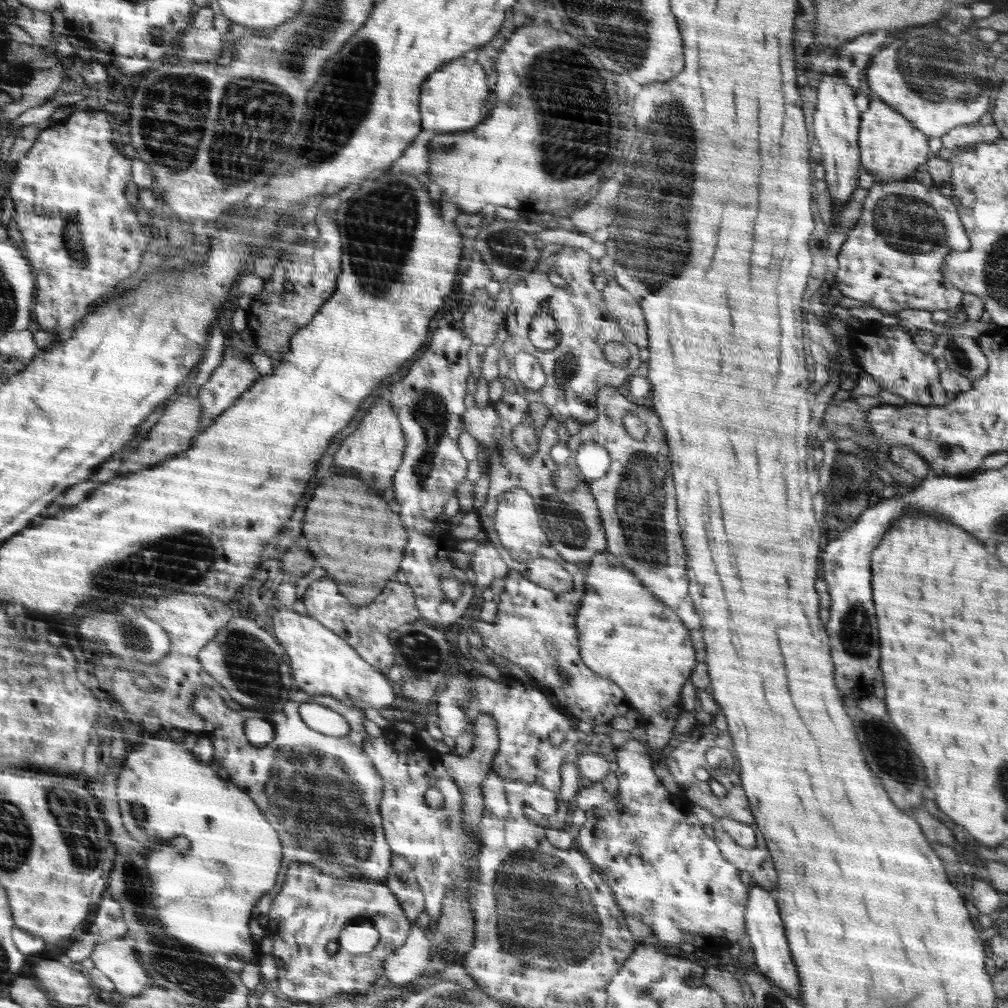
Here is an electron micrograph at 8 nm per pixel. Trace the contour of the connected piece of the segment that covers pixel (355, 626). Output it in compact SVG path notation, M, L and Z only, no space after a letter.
M328 574L328 580L320 580L312 584L306 592L303 602L306 612L316 620L321 621L326 628L333 629L338 636L343 637L350 645L353 645L357 652L376 668L393 667L396 664L395 653L389 635L402 624L418 620L419 613L414 606L414 594L398 580L391 580L386 583L386 592L378 596L370 604L357 606L349 603L348 597L340 591L338 582Z

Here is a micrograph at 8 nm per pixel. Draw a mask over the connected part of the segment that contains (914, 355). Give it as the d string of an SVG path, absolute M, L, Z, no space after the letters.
M863 322L859 329L853 328L847 336L847 344L857 366L868 373L876 384L907 400L907 404L922 406L942 406L949 403L943 391L939 373L942 364L930 353L922 352L912 341L911 328L905 325L889 326L883 329L879 324Z

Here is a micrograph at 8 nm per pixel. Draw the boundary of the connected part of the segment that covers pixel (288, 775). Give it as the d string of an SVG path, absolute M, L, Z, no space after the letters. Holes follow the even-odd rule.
M201 690L194 700L194 713L202 717L201 734L212 742L214 756L220 756L220 766L230 774L230 780L234 780L240 790L250 792L250 798L266 814L270 824L282 832L283 861L276 886L268 891L268 896L258 900L259 914L269 913L273 898L285 884L287 870L293 864L309 864L337 879L384 882L388 878L393 850L388 848L381 808L378 808L383 780L362 750L362 742L367 738L362 726L362 710L348 708L328 694L310 696L306 692L296 692L290 702L284 704L282 712L270 716L274 742L260 748L254 748L244 738L244 722L252 718L252 710L234 712L218 692ZM304 702L318 702L342 714L352 728L350 734L346 738L334 738L308 728L298 714L300 704ZM362 794L366 800L362 800Z

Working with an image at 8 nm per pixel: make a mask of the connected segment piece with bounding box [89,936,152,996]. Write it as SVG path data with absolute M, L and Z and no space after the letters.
M122 936L110 942L102 942L89 957L94 966L104 972L114 982L116 990L124 996L138 996L152 984L148 974L138 964L132 938Z

